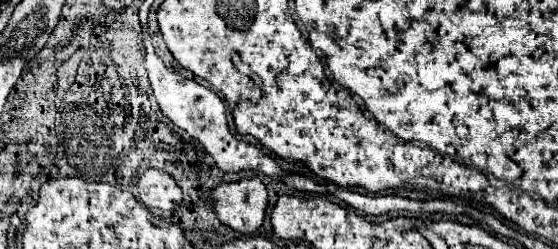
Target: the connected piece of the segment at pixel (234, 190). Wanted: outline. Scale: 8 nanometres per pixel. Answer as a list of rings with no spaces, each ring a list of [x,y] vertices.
[[[258,177],[216,185],[210,199],[218,221],[238,233],[258,231],[268,207],[268,191]]]

